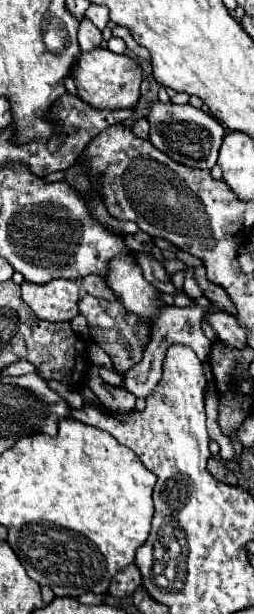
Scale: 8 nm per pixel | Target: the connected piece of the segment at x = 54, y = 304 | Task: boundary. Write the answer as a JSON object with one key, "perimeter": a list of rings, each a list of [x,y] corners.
{"perimeter":[[[57,278],[45,284],[21,284],[23,302],[47,322],[67,322],[79,314],[79,286],[73,280]]]}

